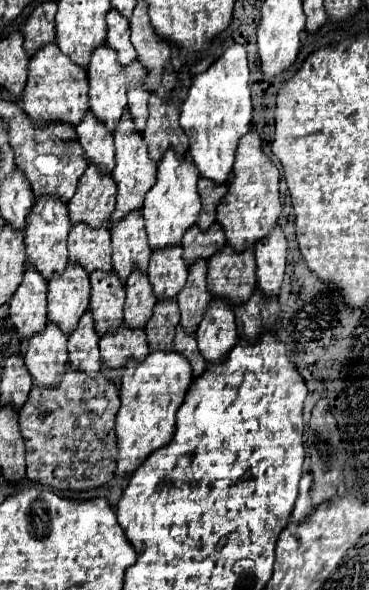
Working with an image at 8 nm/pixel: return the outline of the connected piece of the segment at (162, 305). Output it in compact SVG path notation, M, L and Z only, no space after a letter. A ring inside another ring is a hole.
M161 299L153 307L153 315L145 325L147 341L151 351L153 349L163 349L169 351L173 349L173 337L175 337L175 325L179 323L179 305L177 299Z

